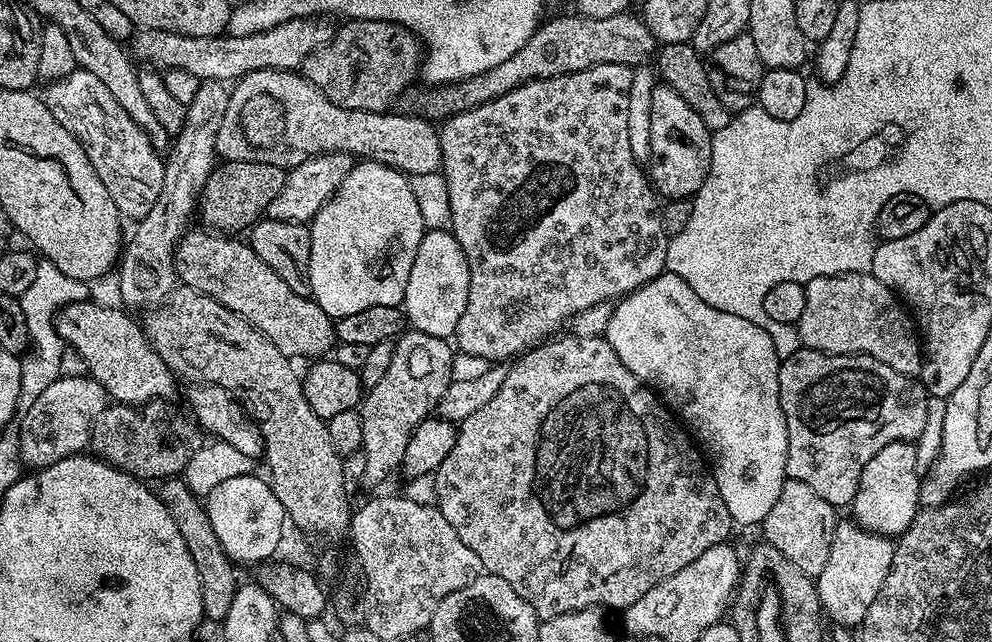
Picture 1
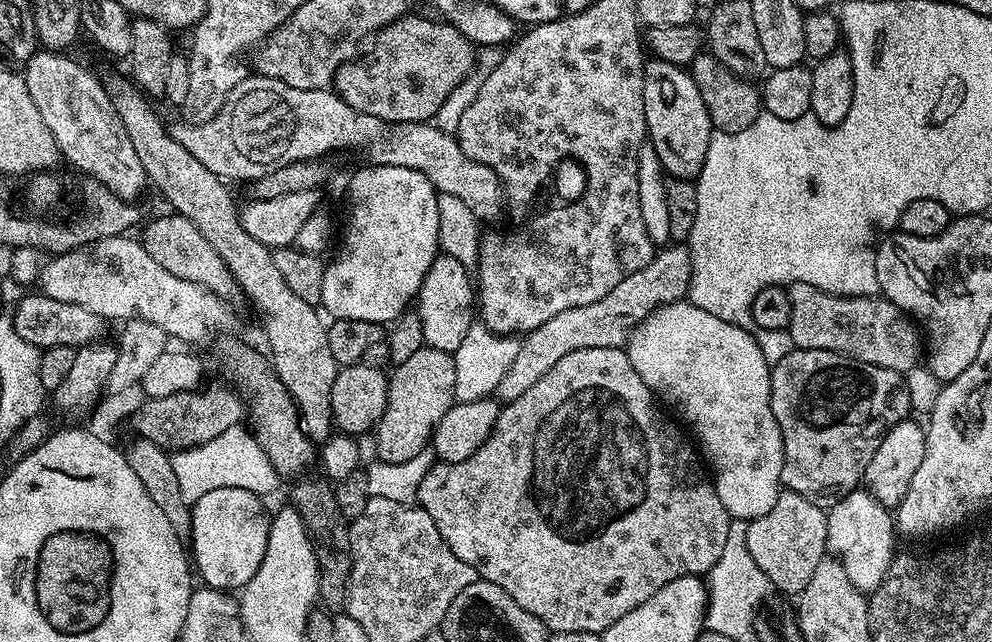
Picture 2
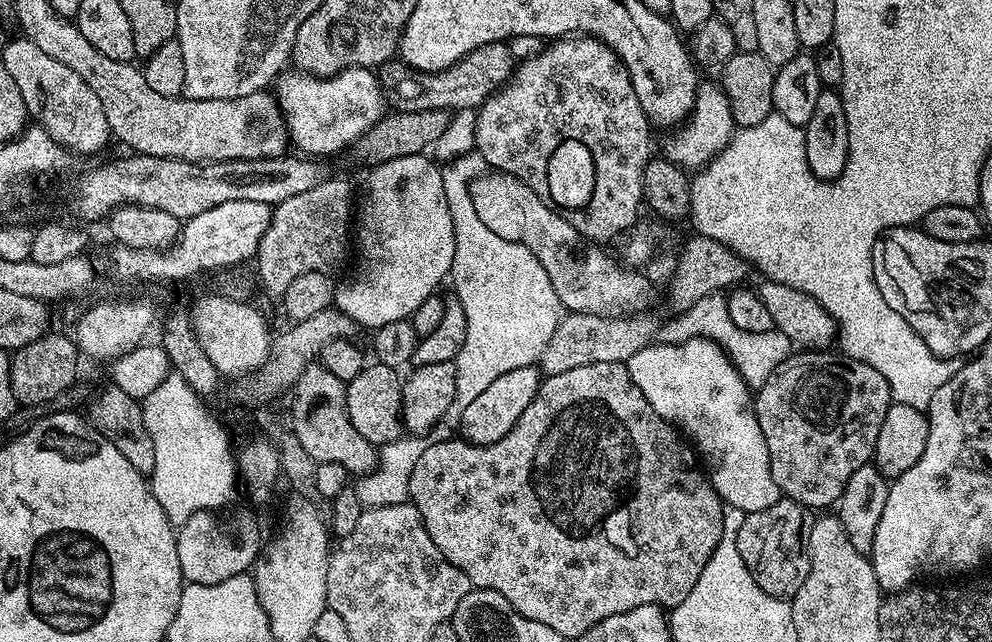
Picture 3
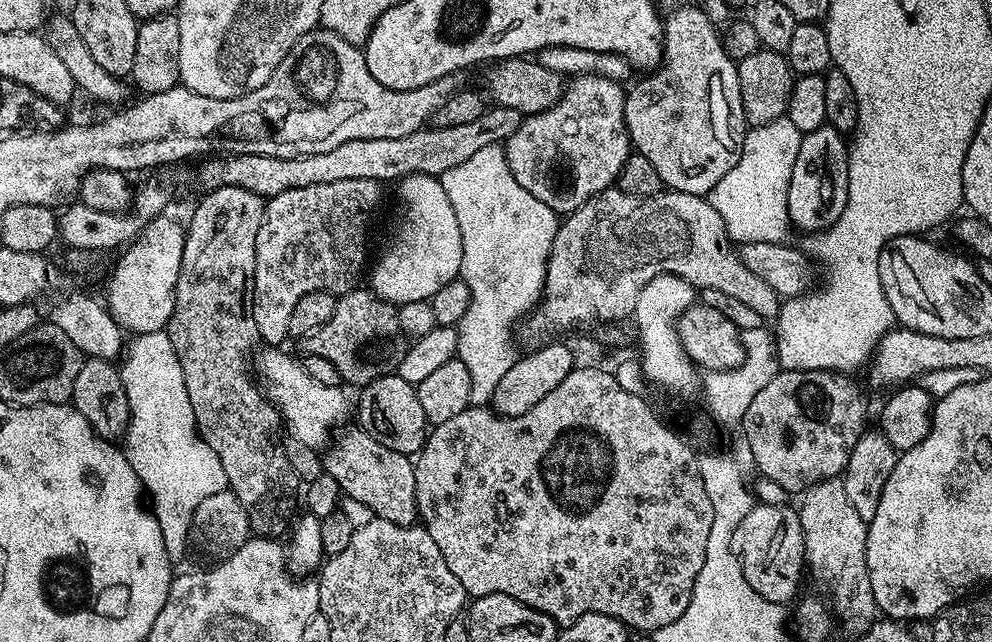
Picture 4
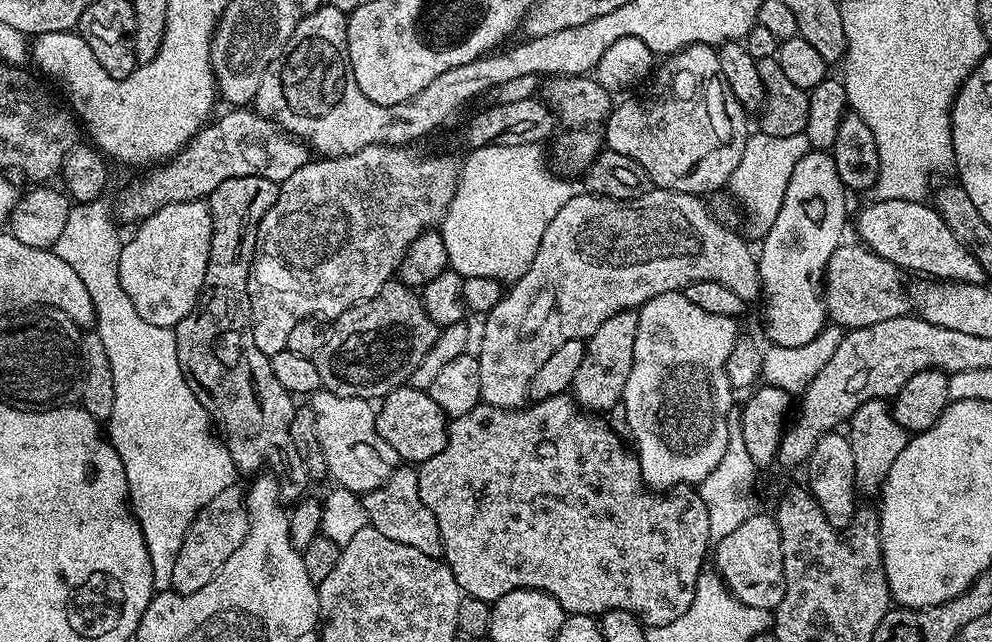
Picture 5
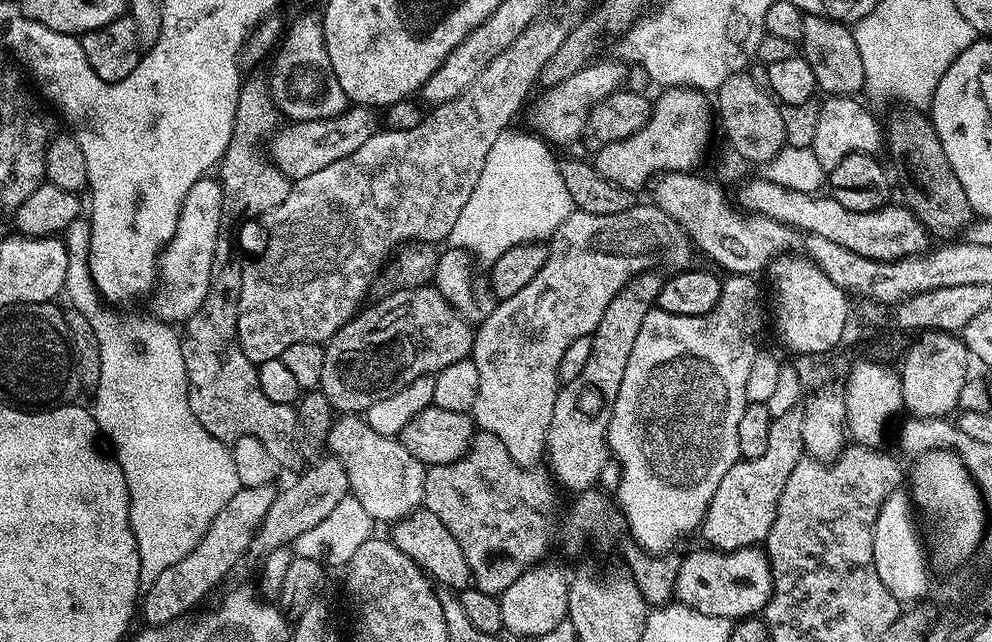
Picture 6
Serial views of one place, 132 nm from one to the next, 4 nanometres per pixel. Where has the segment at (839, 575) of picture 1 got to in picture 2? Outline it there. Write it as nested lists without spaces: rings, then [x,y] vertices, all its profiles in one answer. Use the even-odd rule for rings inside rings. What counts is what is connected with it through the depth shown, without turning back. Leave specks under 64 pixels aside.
[[[857,490],[846,494],[846,498],[827,509],[827,514],[827,551],[840,561],[846,570],[846,578],[854,582],[859,592],[871,594],[880,585],[882,578],[886,578],[886,570],[892,565],[893,555],[897,551],[893,513],[868,491]]]

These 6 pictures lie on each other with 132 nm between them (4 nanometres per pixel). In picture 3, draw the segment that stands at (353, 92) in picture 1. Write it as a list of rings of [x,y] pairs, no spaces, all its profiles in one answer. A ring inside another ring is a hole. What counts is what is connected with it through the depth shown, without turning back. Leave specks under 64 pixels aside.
[[[507,43],[483,44],[457,64],[441,72],[416,72],[403,62],[389,62],[379,69],[378,79],[387,103],[395,111],[479,109],[499,88],[512,79],[514,61]]]

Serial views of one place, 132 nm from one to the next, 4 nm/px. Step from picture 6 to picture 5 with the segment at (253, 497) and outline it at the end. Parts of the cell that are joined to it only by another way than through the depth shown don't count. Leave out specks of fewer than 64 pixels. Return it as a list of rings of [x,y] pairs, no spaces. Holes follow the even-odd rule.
[[[239,483],[226,486],[226,490],[214,494],[210,502],[194,518],[194,522],[188,528],[188,533],[184,536],[182,550],[178,550],[178,558],[174,562],[174,578],[172,588],[179,592],[181,596],[194,594],[194,590],[202,590],[222,566],[226,566],[226,561],[238,546],[242,546],[242,538],[246,538],[248,533],[248,507],[244,501],[246,492]]]

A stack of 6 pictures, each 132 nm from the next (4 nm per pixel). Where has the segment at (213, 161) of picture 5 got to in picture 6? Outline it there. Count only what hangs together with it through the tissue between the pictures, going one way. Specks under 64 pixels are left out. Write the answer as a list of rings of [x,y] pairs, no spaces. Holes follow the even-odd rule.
[[[349,106],[342,114],[330,118],[285,123],[275,133],[274,143],[270,148],[270,159],[284,171],[289,181],[295,182],[306,178],[310,174],[315,174],[317,170],[323,170],[325,166],[354,154],[354,150],[359,150],[378,131],[376,116],[378,112],[375,108]]]

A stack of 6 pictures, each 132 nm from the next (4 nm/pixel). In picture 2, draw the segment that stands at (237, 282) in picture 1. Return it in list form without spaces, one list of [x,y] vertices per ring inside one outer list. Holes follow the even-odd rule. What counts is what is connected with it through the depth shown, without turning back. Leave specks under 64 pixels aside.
[[[175,214],[167,215],[143,225],[145,228],[142,243],[146,254],[150,254],[150,258],[154,258],[158,266],[170,270],[170,274],[186,278],[186,282],[198,282],[198,286],[206,286],[206,290],[225,298],[237,295],[236,279],[230,274],[226,262],[222,262],[218,250],[214,250],[214,246],[210,246],[210,242],[202,238],[202,230],[198,230],[198,226],[190,222],[190,218]]]

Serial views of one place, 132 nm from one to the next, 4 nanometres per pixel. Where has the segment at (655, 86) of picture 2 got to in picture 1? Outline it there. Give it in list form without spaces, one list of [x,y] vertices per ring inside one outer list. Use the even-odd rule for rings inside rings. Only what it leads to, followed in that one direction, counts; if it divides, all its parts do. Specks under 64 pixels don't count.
[[[663,82],[657,83],[654,98],[650,101],[650,158],[646,161],[646,175],[652,187],[668,200],[686,200],[695,196],[702,182],[706,182],[711,157],[712,133],[708,131],[706,122],[690,110],[690,102],[686,102],[678,90]]]

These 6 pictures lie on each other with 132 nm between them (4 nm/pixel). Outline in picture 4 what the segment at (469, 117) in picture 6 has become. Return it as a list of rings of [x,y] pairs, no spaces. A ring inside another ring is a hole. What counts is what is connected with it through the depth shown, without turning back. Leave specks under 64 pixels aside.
[[[346,178],[342,182],[318,182],[318,186],[298,186],[294,190],[286,190],[282,194],[271,197],[264,205],[264,217],[262,226],[258,226],[258,238],[256,239],[256,265],[254,266],[254,322],[256,323],[256,335],[265,345],[280,346],[289,339],[288,327],[290,326],[290,314],[294,314],[294,306],[298,306],[298,298],[302,294],[311,292],[331,292],[339,298],[345,292],[351,292],[361,283],[360,275],[365,275],[368,260],[368,227],[372,224],[372,215],[380,204],[381,181],[367,180],[366,178]]]

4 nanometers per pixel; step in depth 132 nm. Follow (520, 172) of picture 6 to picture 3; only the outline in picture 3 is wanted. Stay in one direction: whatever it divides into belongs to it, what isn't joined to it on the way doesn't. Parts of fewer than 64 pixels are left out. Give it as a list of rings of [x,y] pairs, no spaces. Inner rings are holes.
[[[475,150],[447,161],[440,169],[442,190],[446,190],[446,206],[450,206],[450,222],[454,222],[454,262],[450,285],[456,291],[453,292],[454,298],[466,316],[466,342],[462,342],[462,350],[454,361],[454,408],[457,413],[466,410],[466,406],[470,406],[470,402],[474,402],[474,398],[478,398],[478,394],[487,390],[497,378],[502,378],[502,374],[510,374],[510,370],[518,370],[522,366],[533,366],[542,350],[546,350],[546,342],[550,342],[562,319],[560,299],[558,294],[554,294],[554,286],[550,286],[546,270],[542,270],[542,262],[538,262],[526,246],[498,238],[494,230],[486,230],[486,226],[482,226],[482,218],[478,218],[478,213],[474,211],[469,185],[485,172],[484,159]]]

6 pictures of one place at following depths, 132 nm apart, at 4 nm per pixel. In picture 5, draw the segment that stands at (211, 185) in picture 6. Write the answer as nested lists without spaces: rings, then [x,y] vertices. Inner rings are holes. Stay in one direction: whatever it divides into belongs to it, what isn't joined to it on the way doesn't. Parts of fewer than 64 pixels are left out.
[[[204,200],[174,202],[174,206],[162,206],[162,210],[150,214],[137,228],[140,229],[129,240],[125,239],[120,249],[118,278],[122,282],[122,290],[126,290],[130,302],[134,302],[134,310],[138,310],[146,322],[151,322],[153,326],[175,329],[182,318],[194,310],[196,299],[204,289],[206,266],[210,258],[212,212]]]

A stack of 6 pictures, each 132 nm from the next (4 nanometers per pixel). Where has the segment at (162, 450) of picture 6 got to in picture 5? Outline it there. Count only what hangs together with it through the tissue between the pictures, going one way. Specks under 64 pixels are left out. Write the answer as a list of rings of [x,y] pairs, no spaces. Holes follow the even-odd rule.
[[[101,198],[85,204],[73,203],[66,218],[66,227],[54,250],[58,258],[62,258],[62,262],[70,262],[70,267],[78,273],[78,278],[82,278],[86,294],[90,294],[96,311],[94,330],[98,338],[102,338],[102,346],[106,350],[106,358],[110,358],[110,370],[114,374],[114,410],[106,422],[106,439],[118,458],[122,458],[122,466],[126,470],[128,499],[132,515],[136,517],[142,530],[142,538],[146,542],[146,550],[150,554],[154,589],[156,592],[166,592],[172,588],[174,562],[178,558],[178,550],[182,550],[184,536],[194,518],[204,509],[206,502],[214,498],[214,494],[237,483],[238,473],[224,441],[209,421],[207,410],[202,402],[198,402],[198,398],[194,398],[190,386],[186,386],[186,378],[182,378],[182,366],[178,366],[175,331],[146,322],[146,318],[142,318],[142,314],[134,310],[134,302],[130,302],[126,290],[122,290],[122,282],[118,278],[122,240],[121,237],[116,237],[116,226],[112,222],[113,205],[106,201],[107,199]]]

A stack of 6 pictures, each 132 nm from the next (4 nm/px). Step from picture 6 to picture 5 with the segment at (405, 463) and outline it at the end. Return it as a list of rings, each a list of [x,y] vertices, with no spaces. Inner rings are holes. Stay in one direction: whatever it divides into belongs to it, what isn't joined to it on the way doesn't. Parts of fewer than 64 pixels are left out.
[[[327,390],[313,392],[310,403],[328,476],[336,479],[339,487],[357,494],[373,492],[383,486],[392,475],[398,457],[396,451],[376,432],[376,408],[362,398],[342,398]]]

